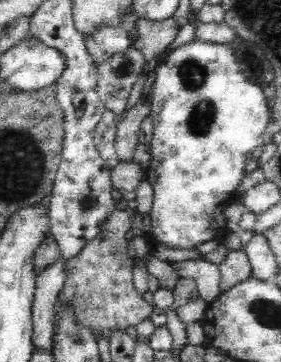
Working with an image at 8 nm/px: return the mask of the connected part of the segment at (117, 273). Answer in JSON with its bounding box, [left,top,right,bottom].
[59,207,154,338]

